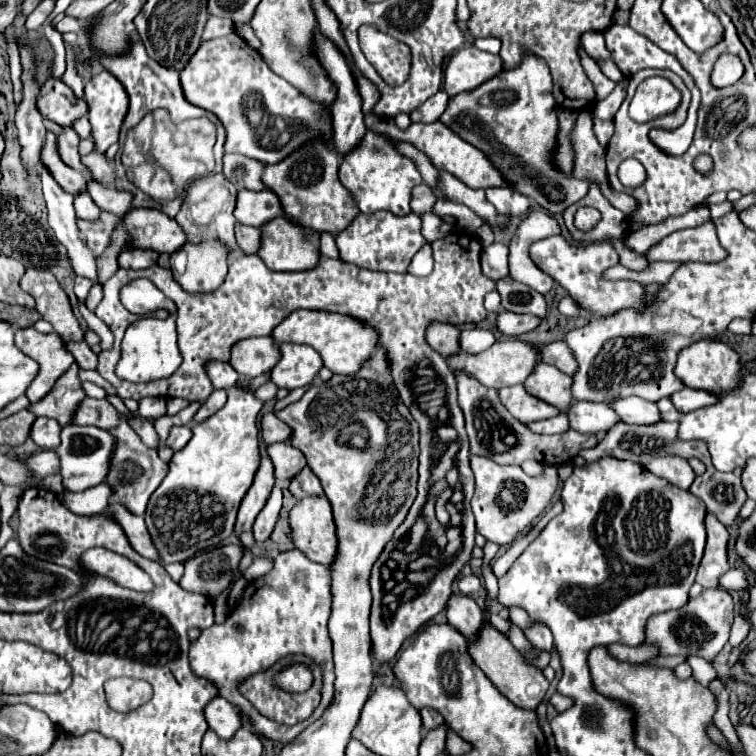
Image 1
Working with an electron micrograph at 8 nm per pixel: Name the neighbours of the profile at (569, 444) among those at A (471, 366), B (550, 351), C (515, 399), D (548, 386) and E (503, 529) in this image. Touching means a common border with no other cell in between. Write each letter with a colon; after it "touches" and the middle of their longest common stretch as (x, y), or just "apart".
A: touches (476, 379)
B: apart
C: touches (508, 410)
D: apart
E: touches (494, 460)

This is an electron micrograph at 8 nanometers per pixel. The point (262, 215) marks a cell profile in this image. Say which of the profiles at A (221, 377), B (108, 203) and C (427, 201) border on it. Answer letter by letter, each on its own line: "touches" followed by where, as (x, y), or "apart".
A: apart
B: apart
C: apart

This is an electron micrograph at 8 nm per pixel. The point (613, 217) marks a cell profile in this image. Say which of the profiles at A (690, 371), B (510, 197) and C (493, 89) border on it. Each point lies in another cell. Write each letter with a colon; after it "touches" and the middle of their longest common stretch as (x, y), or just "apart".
A: apart
B: apart
C: touches (580, 200)

